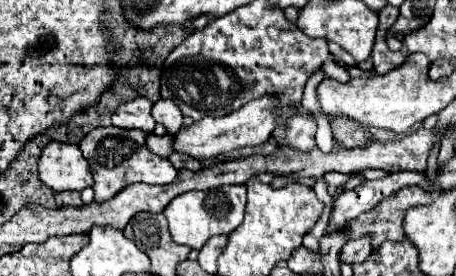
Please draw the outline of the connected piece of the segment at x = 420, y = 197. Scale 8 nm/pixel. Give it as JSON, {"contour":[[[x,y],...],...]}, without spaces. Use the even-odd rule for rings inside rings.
{"contour":[[[418,186],[402,188],[400,192],[382,200],[370,212],[364,212],[356,220],[350,220],[350,224],[344,226],[346,236],[348,236],[348,240],[370,236],[372,252],[378,250],[380,244],[386,240],[400,242],[400,240],[404,240],[404,230],[402,230],[404,212],[412,206],[432,204],[432,200],[434,200],[434,196],[424,192]]]}

